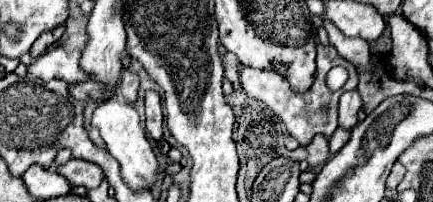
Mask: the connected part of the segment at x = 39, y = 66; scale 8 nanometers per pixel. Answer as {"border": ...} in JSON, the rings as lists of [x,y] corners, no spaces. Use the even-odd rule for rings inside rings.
{"border":[[[57,47],[53,51],[47,51],[47,53],[39,55],[37,59],[33,59],[33,63],[27,67],[27,71],[43,81],[51,81],[51,79],[63,79],[67,83],[87,81],[89,77],[79,67],[79,59],[81,59],[79,51],[67,53],[63,47]]]}

